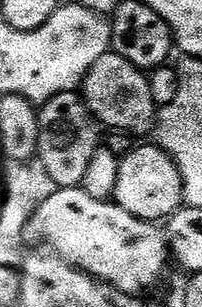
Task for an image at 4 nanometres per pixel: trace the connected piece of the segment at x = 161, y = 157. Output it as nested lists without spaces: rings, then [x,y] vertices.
[[[157,145],[135,146],[127,155],[121,156],[121,160],[120,177],[116,180],[112,198],[120,209],[132,213],[132,217],[137,219],[166,221],[179,207],[183,206],[182,178],[167,151],[163,151]]]

